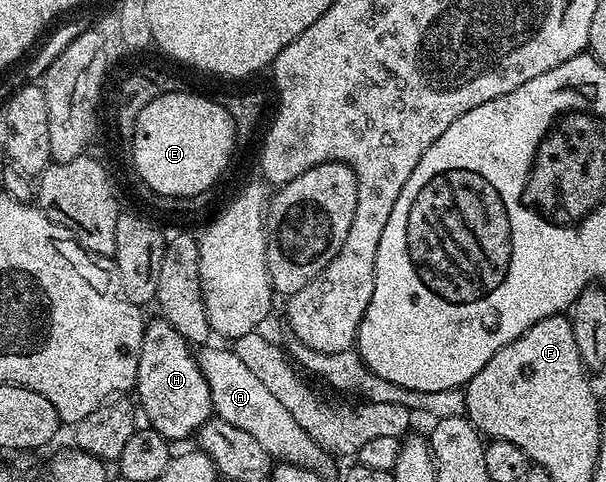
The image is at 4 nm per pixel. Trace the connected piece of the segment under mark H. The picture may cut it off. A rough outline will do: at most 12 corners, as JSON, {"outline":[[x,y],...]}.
{"outline":[[146,323],[133,390],[171,441],[214,415],[191,344]]}

